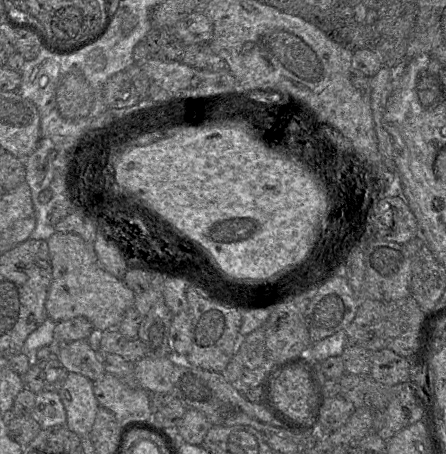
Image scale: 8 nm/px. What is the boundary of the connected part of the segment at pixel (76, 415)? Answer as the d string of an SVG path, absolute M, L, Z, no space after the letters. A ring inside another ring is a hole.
M68 373L58 394L66 411L65 426L80 437L89 437L100 407L93 392L93 381L78 373Z

